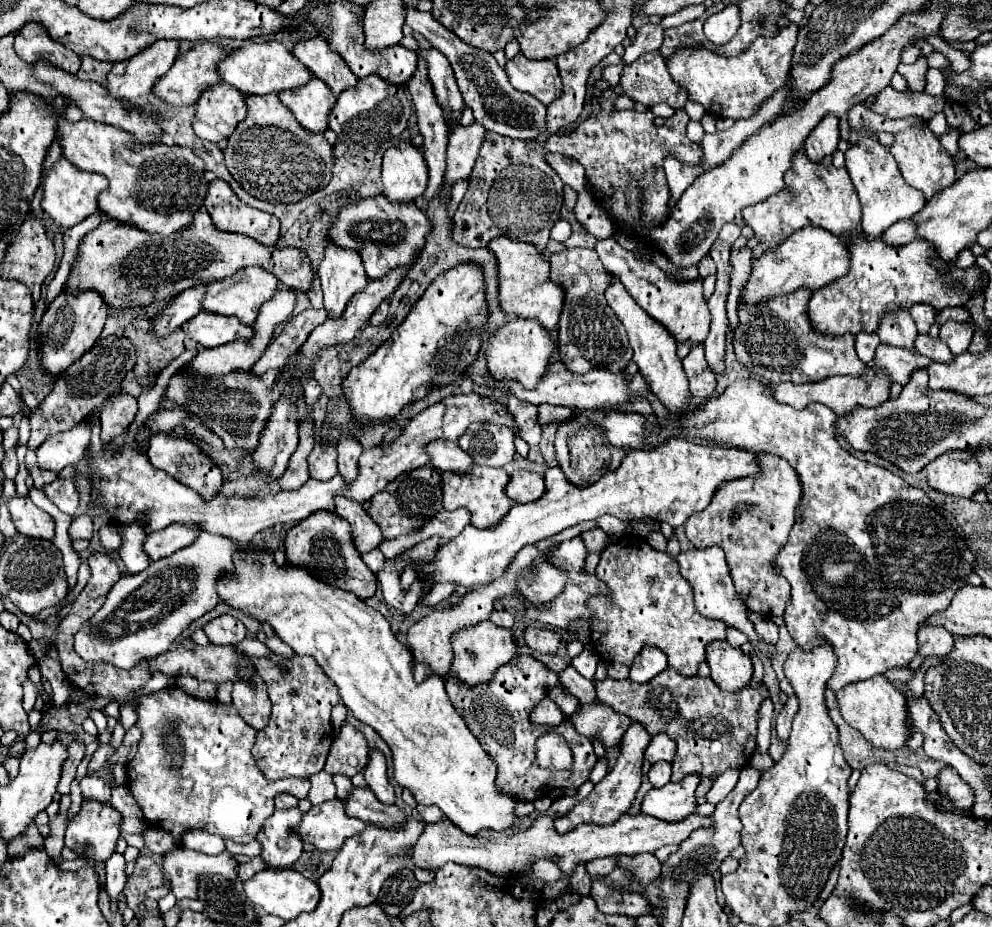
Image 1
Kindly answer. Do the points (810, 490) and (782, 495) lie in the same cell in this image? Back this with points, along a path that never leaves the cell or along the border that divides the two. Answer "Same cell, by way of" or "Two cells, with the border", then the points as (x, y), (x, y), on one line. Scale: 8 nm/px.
Two cells, with the border (779, 456), (782, 456), (789, 462), (790, 467), (794, 468), (798, 476), (798, 483), (801, 485), (801, 499), (798, 499), (795, 521), (789, 534)

